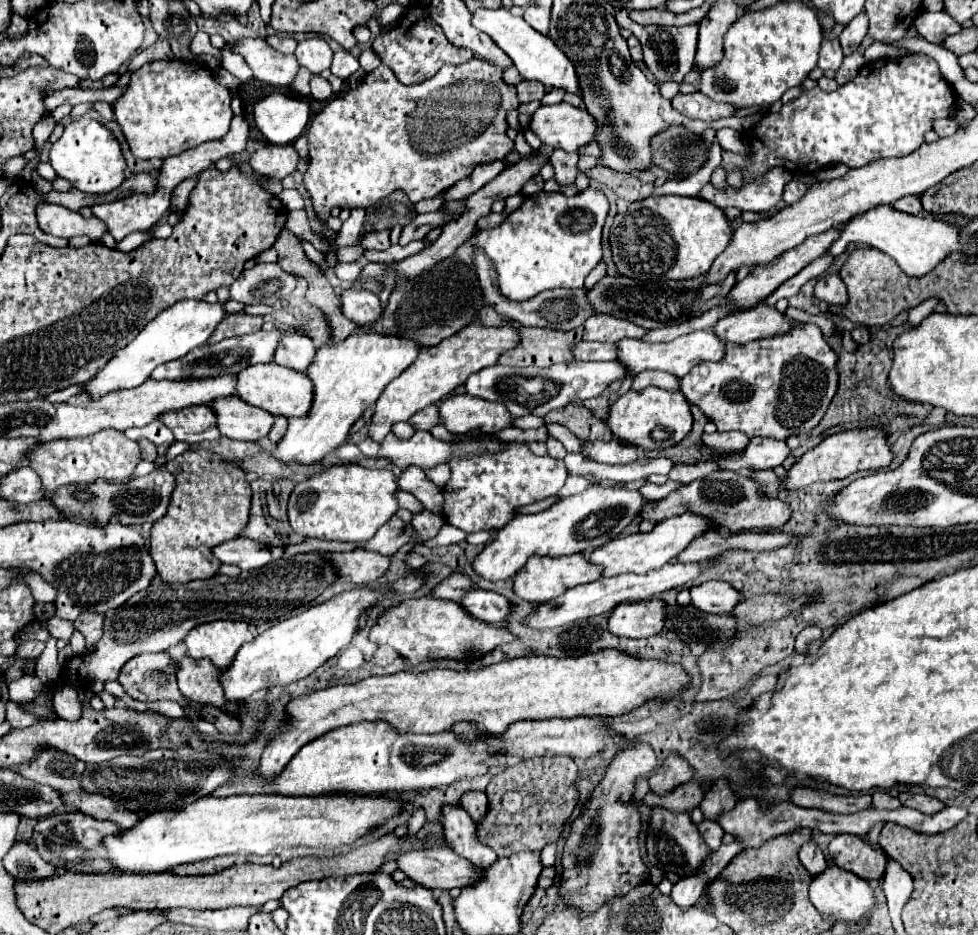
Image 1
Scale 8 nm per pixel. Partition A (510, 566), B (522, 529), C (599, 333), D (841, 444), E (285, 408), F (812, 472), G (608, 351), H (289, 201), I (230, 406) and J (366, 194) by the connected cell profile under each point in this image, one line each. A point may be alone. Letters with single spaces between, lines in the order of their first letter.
A B
C
D F
E
G
H
I
J

